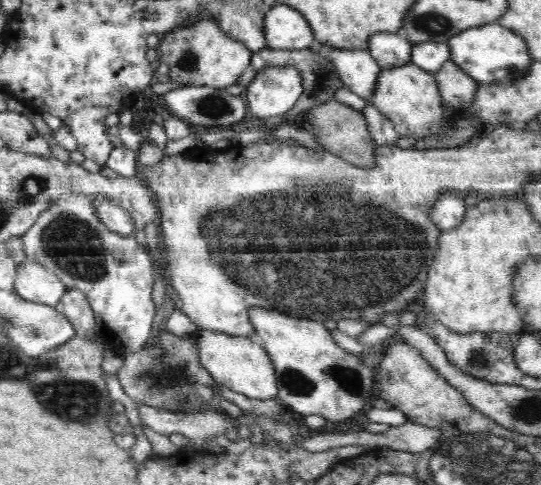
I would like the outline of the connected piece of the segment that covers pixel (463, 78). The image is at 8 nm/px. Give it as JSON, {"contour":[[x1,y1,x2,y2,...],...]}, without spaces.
{"contour":[[452,60,446,61,434,75,437,77,438,89,441,89,442,99,450,103,452,109,462,111,472,105,479,83]]}

